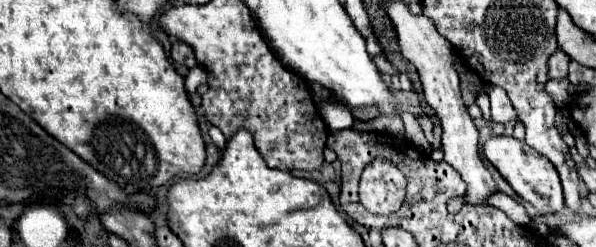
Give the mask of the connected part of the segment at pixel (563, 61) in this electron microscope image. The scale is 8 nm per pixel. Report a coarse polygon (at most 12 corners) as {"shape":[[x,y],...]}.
{"shape":[[558,49],[548,61],[550,79],[568,77],[570,57]]}

